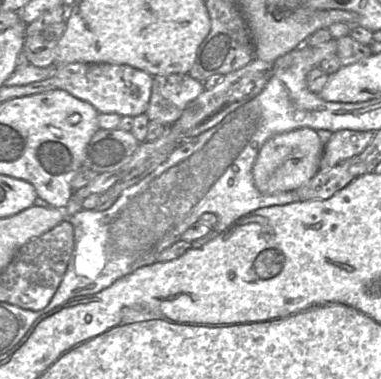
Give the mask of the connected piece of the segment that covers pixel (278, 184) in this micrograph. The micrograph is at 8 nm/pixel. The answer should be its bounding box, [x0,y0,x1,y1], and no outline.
[252,128,324,194]

